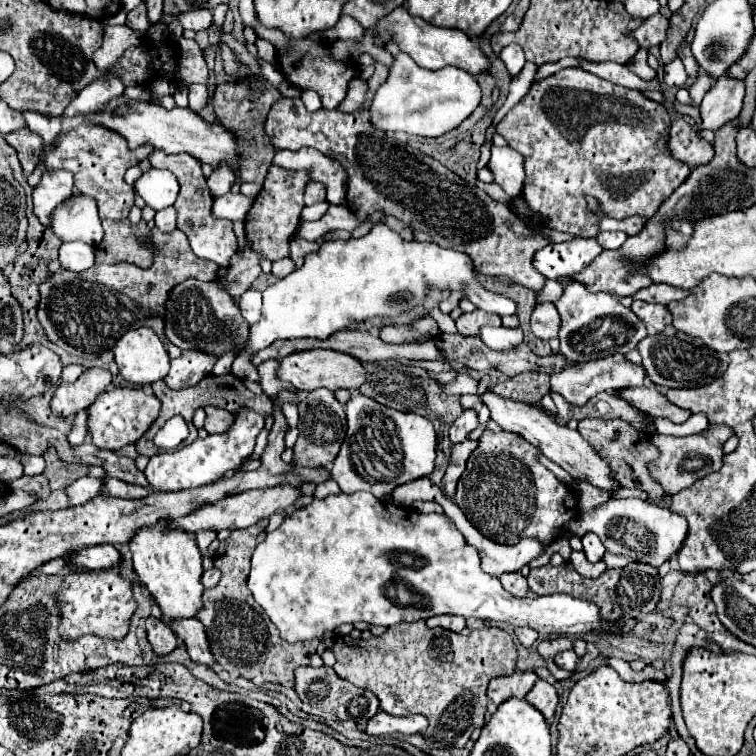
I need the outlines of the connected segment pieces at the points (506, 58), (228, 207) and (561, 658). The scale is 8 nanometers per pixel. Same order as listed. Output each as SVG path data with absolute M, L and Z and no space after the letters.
M512 43L512 45L504 47L504 49L502 49L502 53L500 53L500 59L504 61L504 65L506 65L506 69L508 69L508 73L510 73L510 77L512 77L512 79L514 79L514 77L518 77L518 73L522 71L522 67L524 67L524 63L526 63L522 47L520 47L520 45L516 45L516 43Z
M226 193L226 195L214 199L212 213L218 219L238 221L238 219L244 219L246 217L250 205L252 205L252 199L250 197L246 197L242 193Z
M562 651L562 653L556 653L556 657L554 657L556 667L568 669L568 671L576 671L578 661L580 661L580 657L574 651Z

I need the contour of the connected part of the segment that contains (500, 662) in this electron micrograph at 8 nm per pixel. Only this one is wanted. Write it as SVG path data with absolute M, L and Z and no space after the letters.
M424 621L394 625L382 637L372 637L370 641L352 639L348 635L336 637L332 651L336 655L334 671L338 673L338 677L372 691L378 697L382 711L396 717L406 717L414 713L424 715L428 719L428 733L424 735L428 737L428 745L434 749L464 747L470 741L472 731L484 725L484 713L488 705L488 681L494 677L512 675L518 659L512 637L502 629L484 627L476 631L464 629L462 633L452 633L440 627L428 629Z

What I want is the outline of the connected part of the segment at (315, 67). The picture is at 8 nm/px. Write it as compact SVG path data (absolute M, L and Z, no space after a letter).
M257 17L256 28L258 35L262 39L268 40L277 49L279 66L284 71L284 77L292 85L296 85L298 89L312 89L312 91L316 91L320 95L320 99L322 99L322 107L326 107L326 109L336 109L344 101L344 95L348 91L348 81L354 79L356 73L358 73L354 63L344 63L344 61L332 59L328 55L328 47L322 41L318 41L318 35L294 41L294 39L286 37L278 29L264 27Z

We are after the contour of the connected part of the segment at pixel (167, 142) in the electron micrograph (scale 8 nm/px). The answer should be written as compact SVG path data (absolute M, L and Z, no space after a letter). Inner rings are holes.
M122 95L122 97L116 97L114 101L110 101L110 105L106 105L106 109L102 109L102 113L90 113L90 115L86 115L86 119L90 123L98 123L106 129L114 129L114 133L120 133L126 139L128 149L136 149L144 143L150 143L154 149L164 149L166 153L188 153L202 163L210 163L212 167L218 167L218 163L222 159L226 159L234 169L238 169L234 133L226 131L218 123L214 123L214 125L206 123L188 107L184 107L184 109L174 107L174 109L166 111L152 101L134 101L132 103L132 101L126 101L126 97ZM124 103L130 109L126 111L126 115L116 115L116 109L122 107Z

